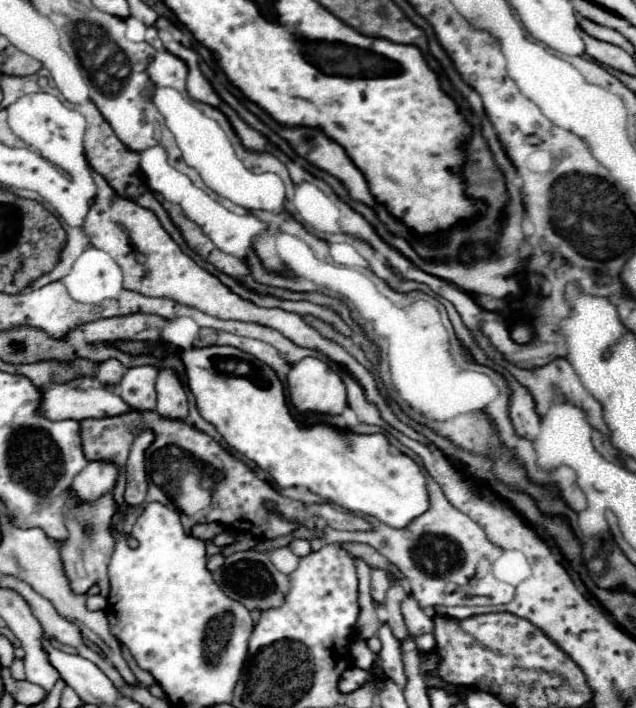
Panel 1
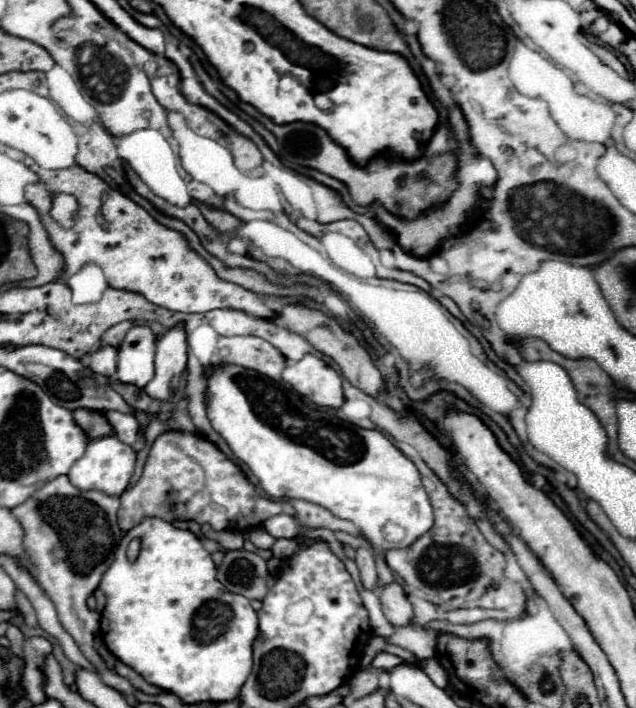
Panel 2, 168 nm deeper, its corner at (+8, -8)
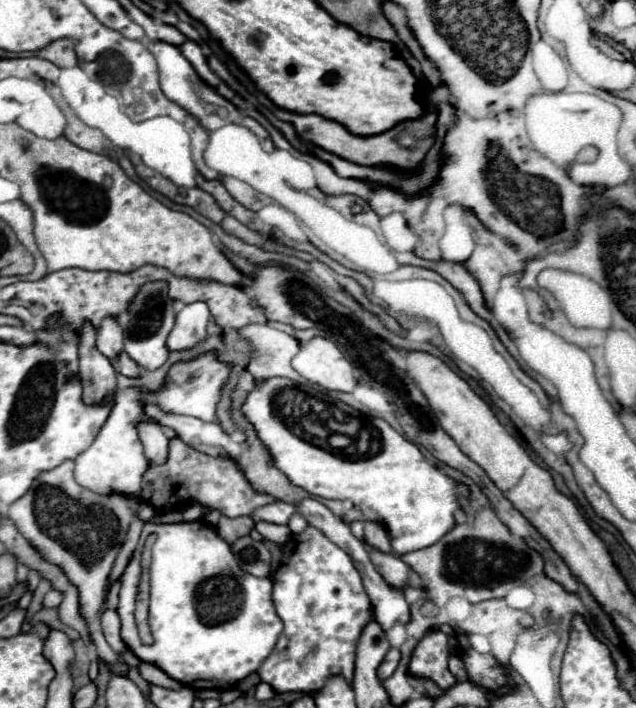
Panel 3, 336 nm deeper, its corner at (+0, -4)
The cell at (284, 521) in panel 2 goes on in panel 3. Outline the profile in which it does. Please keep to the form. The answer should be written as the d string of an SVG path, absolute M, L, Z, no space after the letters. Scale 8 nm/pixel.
M279 501L271 505L263 505L259 511L255 511L253 521L267 521L267 523L277 523L277 525L287 525L291 515L295 513L295 507L291 503Z

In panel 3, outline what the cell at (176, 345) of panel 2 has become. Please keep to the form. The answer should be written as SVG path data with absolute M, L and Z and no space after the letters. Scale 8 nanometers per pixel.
M191 303L185 305L177 319L171 335L167 337L167 349L169 351L185 351L195 347L199 341L207 337L207 325L209 325L209 309L205 303Z

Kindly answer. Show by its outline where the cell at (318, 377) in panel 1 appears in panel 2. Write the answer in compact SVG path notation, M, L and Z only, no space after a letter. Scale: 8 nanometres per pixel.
M305 355L295 365L285 367L283 379L309 401L325 407L341 407L345 397L339 373L315 355Z

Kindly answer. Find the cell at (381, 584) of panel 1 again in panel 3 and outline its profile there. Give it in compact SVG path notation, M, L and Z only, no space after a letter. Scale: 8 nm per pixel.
M365 521L365 543L371 545L373 549L381 551L381 553L389 553L389 535L385 531L383 525L373 523L373 521Z

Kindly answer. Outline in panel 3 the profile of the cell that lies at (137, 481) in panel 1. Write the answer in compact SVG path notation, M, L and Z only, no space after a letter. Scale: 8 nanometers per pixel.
M121 353L121 355L113 361L113 367L115 367L115 371L117 371L119 375L125 375L125 377L139 377L139 375L143 375L143 369L141 369L133 359L129 359L125 353Z

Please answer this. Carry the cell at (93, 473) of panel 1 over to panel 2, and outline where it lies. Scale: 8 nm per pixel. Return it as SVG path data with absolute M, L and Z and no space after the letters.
M107 435L107 437L99 437L99 439L89 441L87 451L69 469L67 477L81 491L89 491L89 489L115 491L115 495L119 497L127 489L129 479L135 471L135 465L137 465L137 451L133 447L127 447L125 443L121 443L115 435Z

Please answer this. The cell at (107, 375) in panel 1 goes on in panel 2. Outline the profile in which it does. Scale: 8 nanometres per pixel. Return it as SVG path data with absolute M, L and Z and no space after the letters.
M99 347L87 355L83 355L83 365L101 373L105 377L113 377L117 371L117 349L115 347Z

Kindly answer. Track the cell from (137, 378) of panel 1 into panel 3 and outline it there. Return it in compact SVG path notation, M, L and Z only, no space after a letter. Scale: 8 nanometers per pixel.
M157 281L157 283L145 283L141 287L141 291L137 293L137 297L133 299L131 309L133 309L133 315L131 315L131 321L129 321L129 329L125 333L125 353L141 369L155 371L169 357L165 341L167 341L167 335L171 333L173 321L175 321L173 301L167 297L167 285L161 283L161 281Z

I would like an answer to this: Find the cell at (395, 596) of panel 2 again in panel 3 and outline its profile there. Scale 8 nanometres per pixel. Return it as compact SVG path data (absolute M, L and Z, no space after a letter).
M365 545L365 549L371 555L371 561L375 569L381 573L381 577L395 589L405 589L407 585L407 565L393 553L381 553L381 551L371 551L371 547Z

